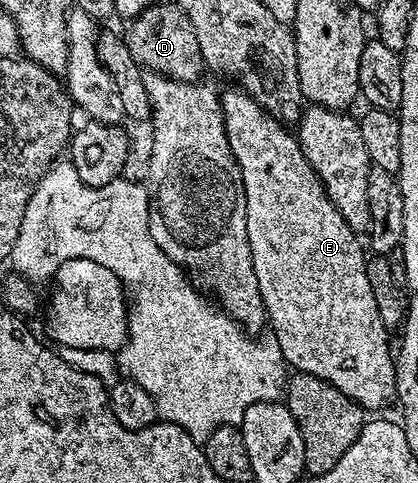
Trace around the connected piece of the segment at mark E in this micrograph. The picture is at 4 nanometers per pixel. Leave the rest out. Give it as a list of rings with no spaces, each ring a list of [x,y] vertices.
[[[242,89],[236,91],[223,92],[220,95],[220,112],[224,114],[224,128],[228,138],[228,147],[232,151],[232,156],[236,159],[236,164],[240,166],[242,173],[242,185],[246,193],[246,233],[250,237],[250,253],[254,261],[254,277],[258,277],[258,289],[262,293],[262,301],[266,312],[267,322],[270,324],[270,331],[276,334],[274,338],[275,346],[279,347],[280,354],[289,368],[297,372],[313,375],[338,389],[346,397],[350,397],[362,409],[368,407],[376,411],[379,407],[384,407],[388,402],[396,399],[396,359],[394,358],[394,347],[388,344],[389,328],[382,325],[382,317],[378,317],[378,304],[374,302],[374,292],[370,289],[370,280],[366,278],[366,254],[360,248],[357,232],[342,221],[342,213],[334,209],[322,181],[314,173],[310,161],[300,148],[300,140],[295,134],[292,135],[287,126],[282,124],[272,115],[267,115],[263,109],[252,100]]]

